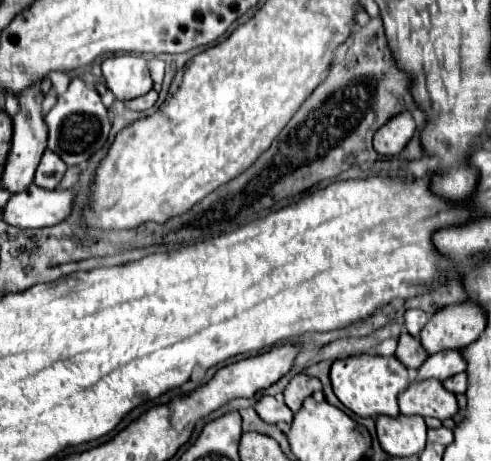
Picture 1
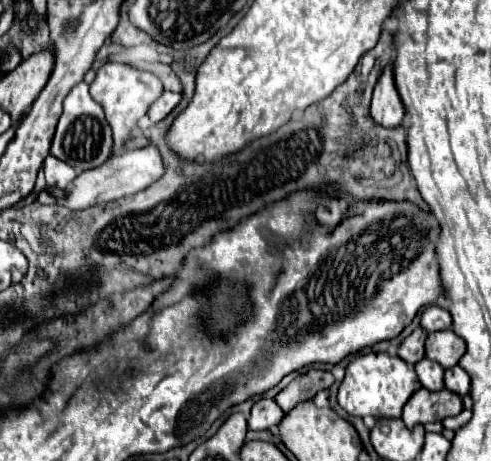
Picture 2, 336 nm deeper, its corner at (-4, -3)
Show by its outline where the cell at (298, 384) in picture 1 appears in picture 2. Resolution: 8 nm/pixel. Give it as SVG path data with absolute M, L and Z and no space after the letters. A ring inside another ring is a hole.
M307 370L305 374L299 374L293 382L289 382L277 396L275 402L281 406L283 412L293 410L293 406L297 406L299 402L311 400L319 390L329 388L335 382L331 372L325 370Z

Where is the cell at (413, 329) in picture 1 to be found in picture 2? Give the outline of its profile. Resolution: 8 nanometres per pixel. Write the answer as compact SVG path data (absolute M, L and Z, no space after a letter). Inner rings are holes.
M431 304L421 314L421 328L425 332L437 332L437 330L451 328L451 314L445 308Z

